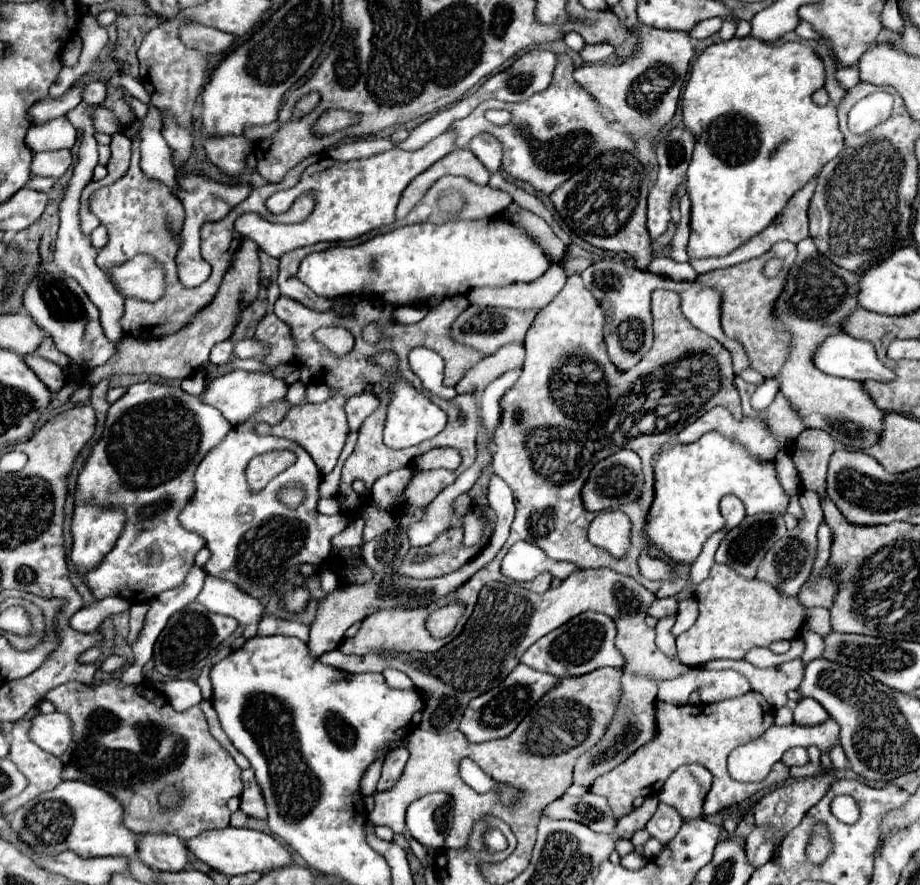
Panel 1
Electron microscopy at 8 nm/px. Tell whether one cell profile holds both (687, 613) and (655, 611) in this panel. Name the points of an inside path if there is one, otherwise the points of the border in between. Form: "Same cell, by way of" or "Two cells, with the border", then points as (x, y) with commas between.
Two cells, with the border (676, 616), (679, 601), (681, 601), (682, 599), (688, 599), (689, 597), (693, 596)

